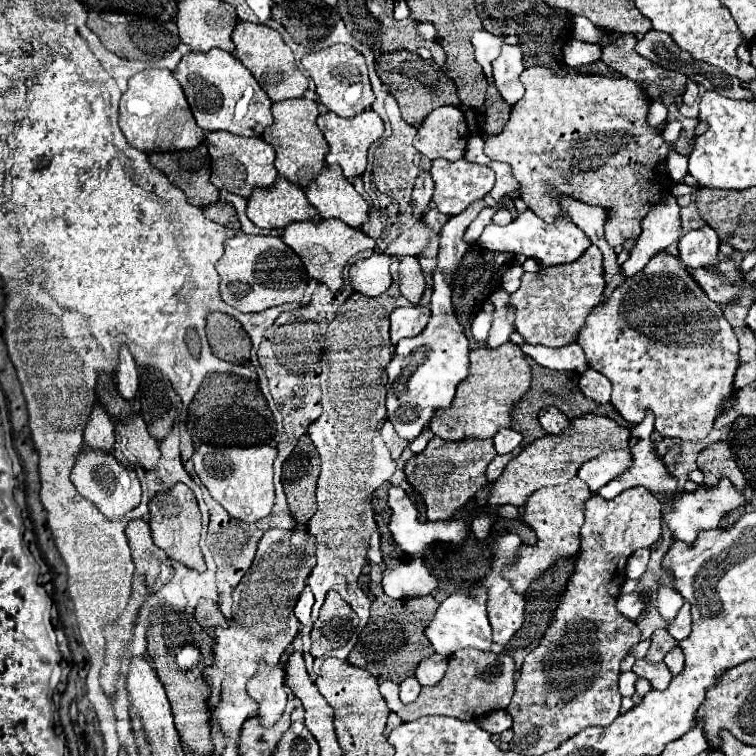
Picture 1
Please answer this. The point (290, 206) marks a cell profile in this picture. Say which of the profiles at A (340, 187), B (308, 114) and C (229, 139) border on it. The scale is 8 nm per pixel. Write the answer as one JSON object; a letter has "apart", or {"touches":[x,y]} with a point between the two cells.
{"A":{"touches":[311,204]},"B":{"touches":[291,182]},"C":{"touches":[262,187]}}

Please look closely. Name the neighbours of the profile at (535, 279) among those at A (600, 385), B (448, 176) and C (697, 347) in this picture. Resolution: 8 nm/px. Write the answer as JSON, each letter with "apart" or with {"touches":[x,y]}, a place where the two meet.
{"A":"apart","B":"apart","C":{"touches":[585,319]}}

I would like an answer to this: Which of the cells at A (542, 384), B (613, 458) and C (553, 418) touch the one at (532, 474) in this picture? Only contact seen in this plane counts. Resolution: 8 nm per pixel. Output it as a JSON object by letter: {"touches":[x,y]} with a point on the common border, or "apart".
{"A":{"touches":[602,415]},"B":{"touches":[599,456]},"C":{"touches":[561,430]}}

